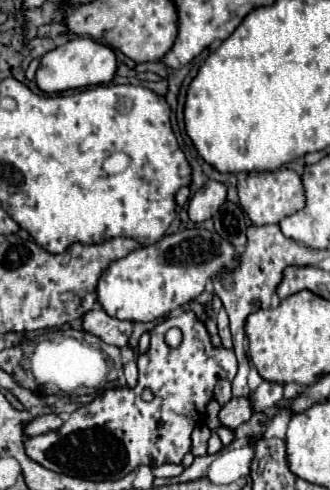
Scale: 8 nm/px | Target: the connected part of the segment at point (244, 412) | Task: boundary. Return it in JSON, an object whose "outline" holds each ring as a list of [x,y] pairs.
{"outline":[[[233,397],[231,401],[227,401],[221,411],[219,411],[219,423],[223,427],[229,427],[229,429],[235,429],[239,427],[241,423],[249,421],[253,415],[251,411],[251,403],[247,397]]]}

